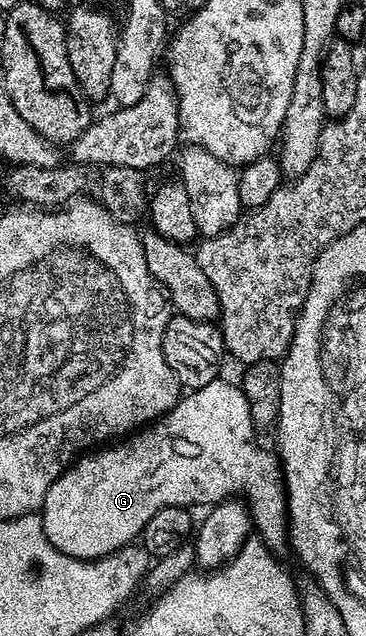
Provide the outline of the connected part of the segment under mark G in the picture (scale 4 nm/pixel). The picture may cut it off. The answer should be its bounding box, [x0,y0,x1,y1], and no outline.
[40,379,288,561]

